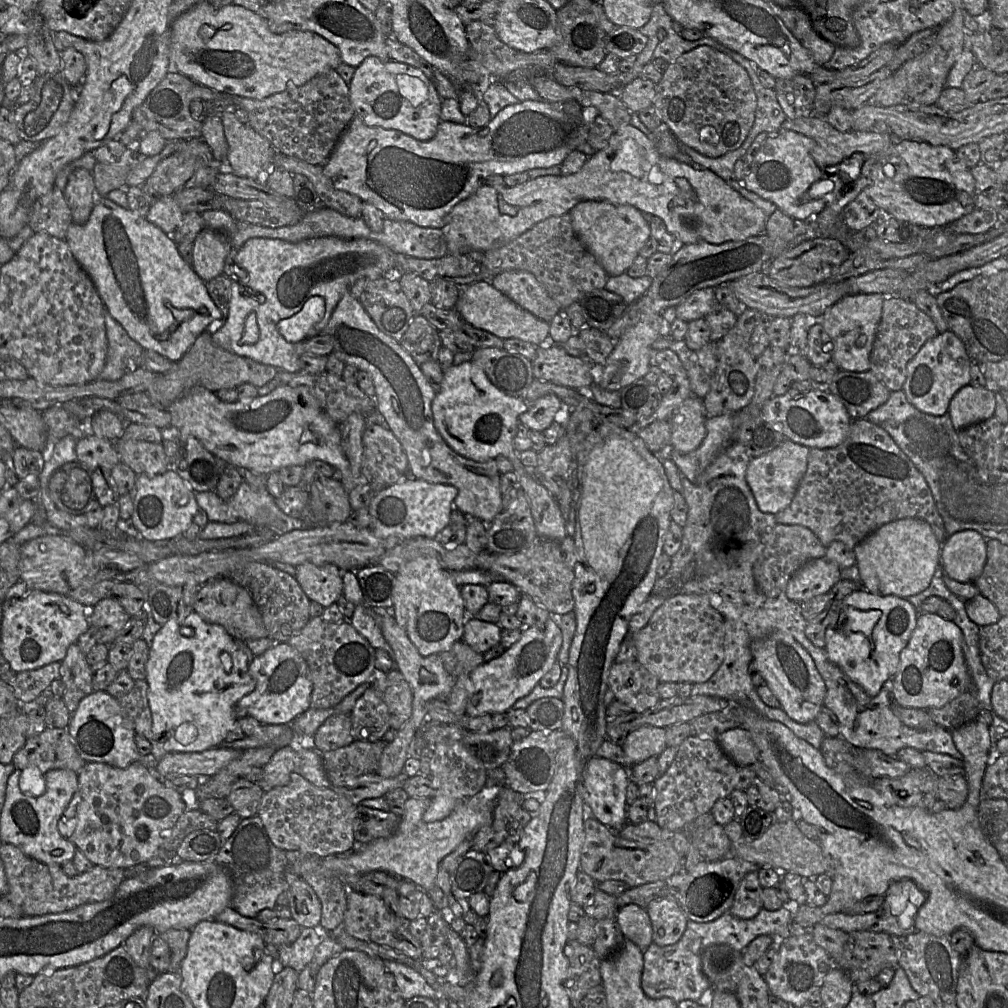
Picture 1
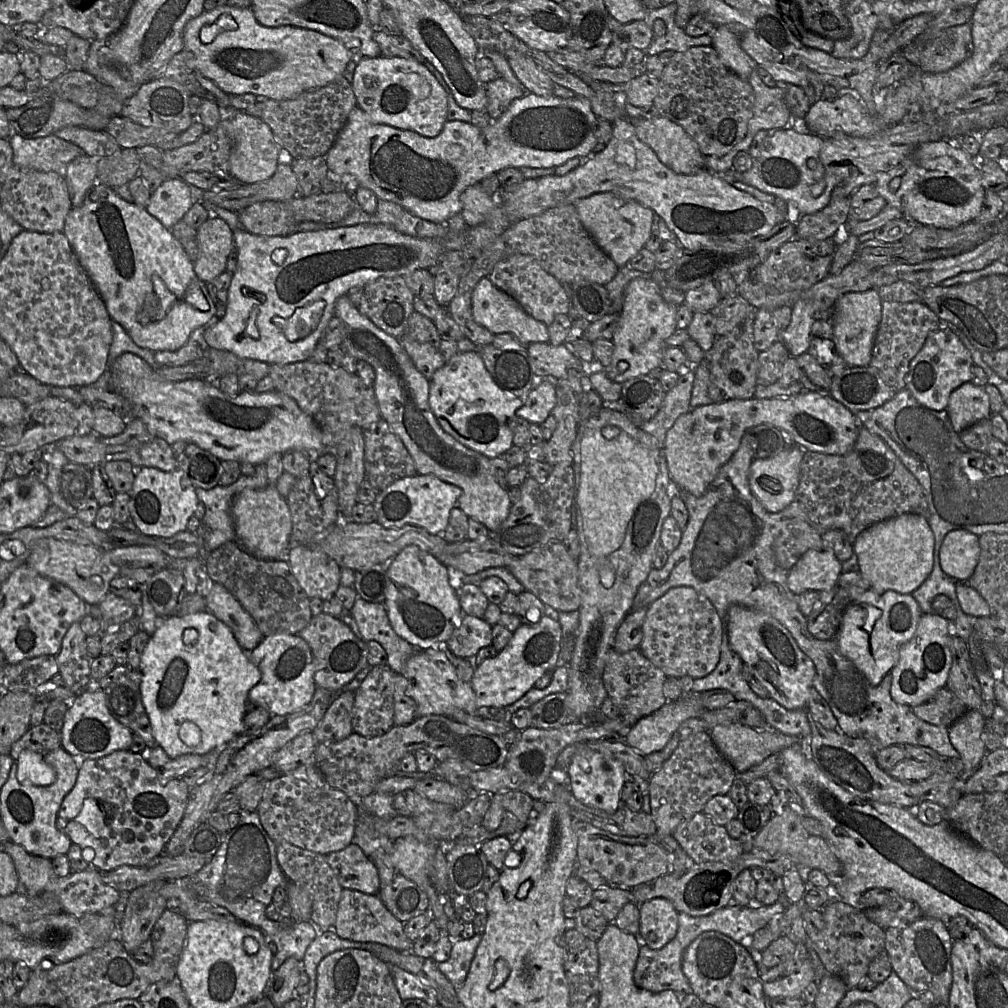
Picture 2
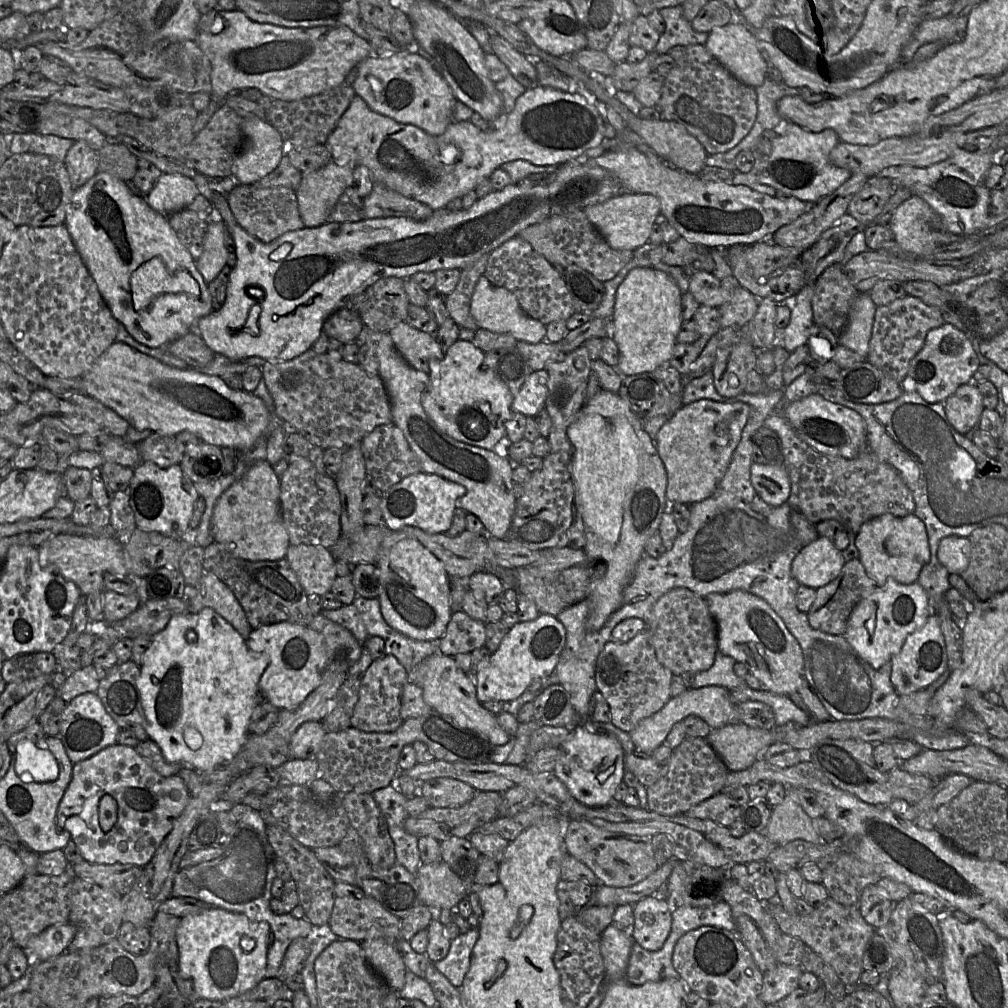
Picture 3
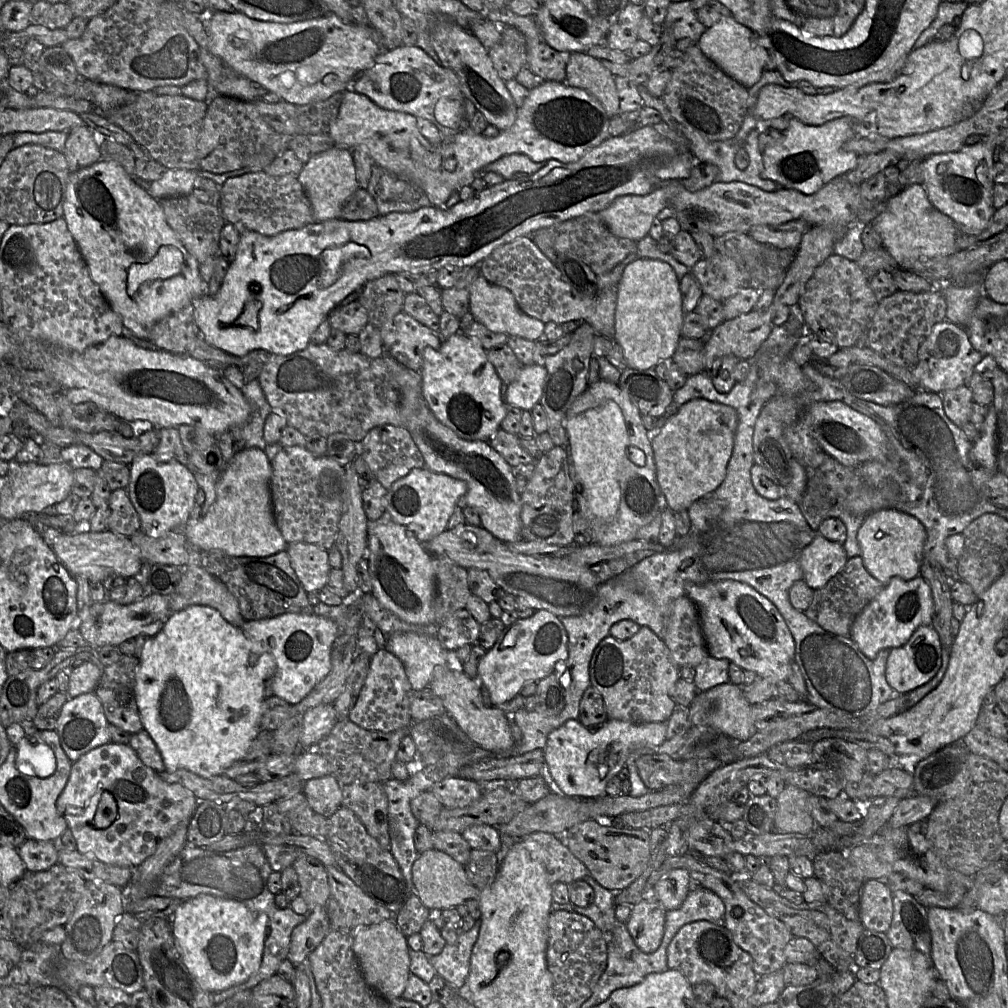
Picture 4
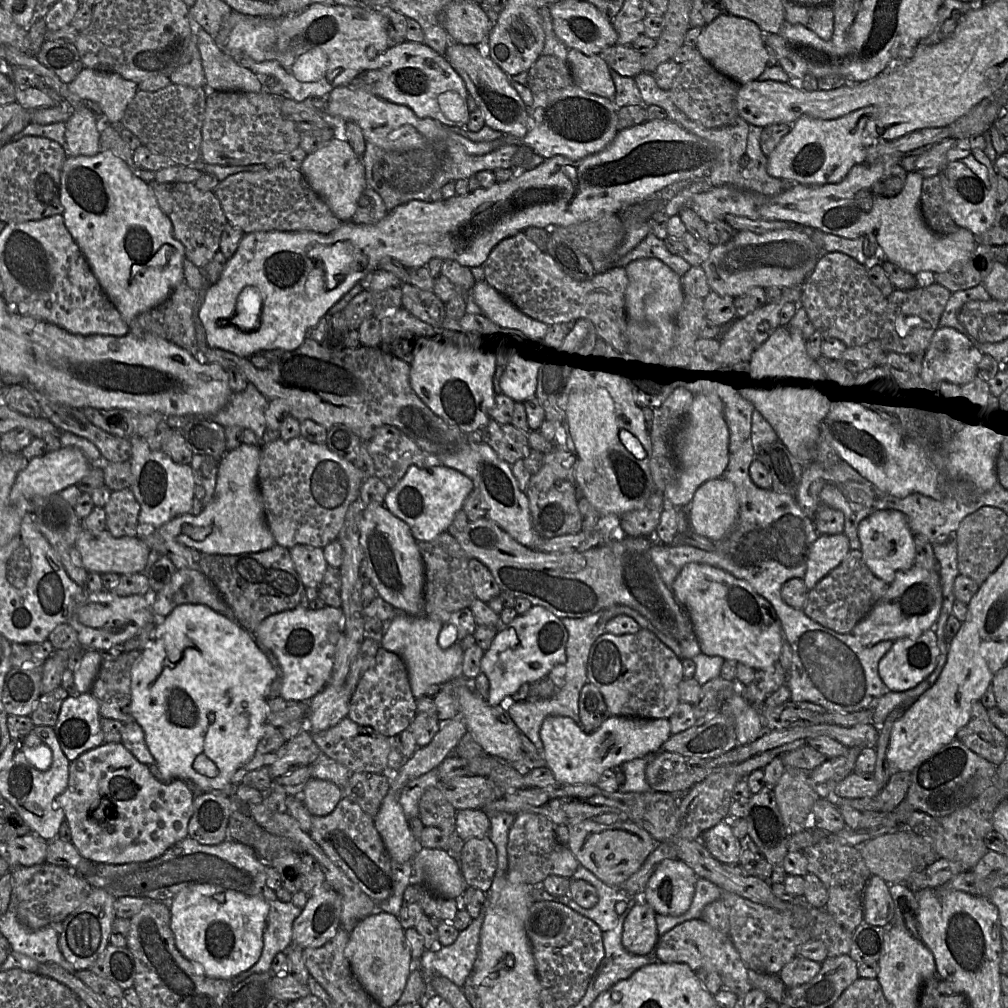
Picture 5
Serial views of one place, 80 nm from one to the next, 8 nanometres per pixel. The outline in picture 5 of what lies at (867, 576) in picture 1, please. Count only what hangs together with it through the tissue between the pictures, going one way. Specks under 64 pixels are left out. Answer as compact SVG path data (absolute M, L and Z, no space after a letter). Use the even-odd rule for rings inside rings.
M887 510L871 514L859 524L858 536L866 566L882 581L891 584L898 572L915 565L914 534L902 512Z

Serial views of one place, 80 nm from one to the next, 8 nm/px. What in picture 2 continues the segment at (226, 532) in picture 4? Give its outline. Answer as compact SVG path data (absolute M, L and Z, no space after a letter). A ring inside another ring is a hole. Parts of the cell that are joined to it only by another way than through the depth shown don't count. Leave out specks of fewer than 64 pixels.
M276 485L262 489L244 489L234 499L231 514L236 532L236 542L248 553L262 560L285 560L291 548L291 515L286 500L279 494Z

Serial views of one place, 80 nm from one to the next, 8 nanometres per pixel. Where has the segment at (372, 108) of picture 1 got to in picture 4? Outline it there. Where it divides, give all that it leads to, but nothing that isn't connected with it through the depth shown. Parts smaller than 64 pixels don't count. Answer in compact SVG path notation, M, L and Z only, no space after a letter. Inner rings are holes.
M401 45L394 49L382 51L377 55L370 68L357 74L351 88L355 92L367 96L381 108L408 113L454 130L461 130L466 127L465 96L461 91L456 75L453 71L437 64L424 50L416 45Z

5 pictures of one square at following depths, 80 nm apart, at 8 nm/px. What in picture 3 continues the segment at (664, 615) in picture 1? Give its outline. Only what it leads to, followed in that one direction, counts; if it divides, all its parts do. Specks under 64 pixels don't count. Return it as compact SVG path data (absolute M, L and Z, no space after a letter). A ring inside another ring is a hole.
M674 588L657 600L647 619L658 661L674 676L699 673L712 667L718 646L716 622L705 599L687 588Z

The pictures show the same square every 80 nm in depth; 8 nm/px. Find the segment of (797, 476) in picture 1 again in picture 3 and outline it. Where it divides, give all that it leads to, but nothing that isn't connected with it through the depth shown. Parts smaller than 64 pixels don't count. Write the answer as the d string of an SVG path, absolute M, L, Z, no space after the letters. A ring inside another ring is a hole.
M753 463L751 482L758 496L767 504L778 507L788 502L791 482L784 465Z

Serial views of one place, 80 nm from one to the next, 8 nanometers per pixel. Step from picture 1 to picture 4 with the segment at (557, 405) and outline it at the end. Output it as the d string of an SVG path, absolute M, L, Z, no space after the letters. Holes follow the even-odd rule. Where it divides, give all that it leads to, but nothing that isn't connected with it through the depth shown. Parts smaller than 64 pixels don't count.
M524 365L517 378L507 386L505 402L531 411L540 402L546 376L544 365Z

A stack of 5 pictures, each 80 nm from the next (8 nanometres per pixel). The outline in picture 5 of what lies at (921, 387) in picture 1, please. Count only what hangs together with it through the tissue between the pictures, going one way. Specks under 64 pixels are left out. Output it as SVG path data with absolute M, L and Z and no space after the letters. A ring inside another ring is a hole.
M939 327L923 360L924 375L938 381L966 384L978 374L983 353L971 339L953 327Z

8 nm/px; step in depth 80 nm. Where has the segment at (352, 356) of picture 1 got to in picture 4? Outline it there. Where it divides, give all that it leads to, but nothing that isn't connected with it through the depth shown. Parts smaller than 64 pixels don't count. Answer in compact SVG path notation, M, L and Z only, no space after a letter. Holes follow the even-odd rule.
M402 367L396 373L396 382L401 393L400 407L404 427L424 458L424 468L465 481L468 490L457 507L475 508L479 513L482 527L494 537L505 543L522 540L521 495L516 490L513 467L490 446L488 441L460 438L435 418L422 395L420 371Z

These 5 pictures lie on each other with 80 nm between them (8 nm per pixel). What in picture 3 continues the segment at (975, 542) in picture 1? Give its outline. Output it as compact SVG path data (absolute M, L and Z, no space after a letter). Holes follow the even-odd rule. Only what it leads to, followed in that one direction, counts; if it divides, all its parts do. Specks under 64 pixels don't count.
M958 535L944 537L938 548L938 559L949 573L961 575L968 567L971 554L969 538Z

